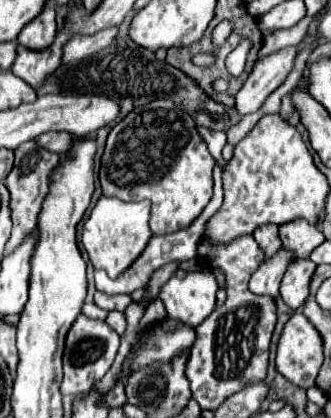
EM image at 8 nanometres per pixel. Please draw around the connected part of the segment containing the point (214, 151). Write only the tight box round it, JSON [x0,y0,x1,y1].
[199,128,227,166]

